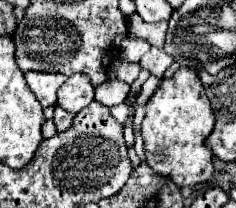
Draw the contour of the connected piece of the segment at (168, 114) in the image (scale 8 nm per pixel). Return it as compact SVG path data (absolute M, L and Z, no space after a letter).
M180 68L170 80L164 80L162 86L154 92L154 96L146 102L146 116L142 122L142 138L144 138L144 152L146 152L146 162L154 172L160 172L168 178L172 178L180 188L184 186L196 186L214 174L212 166L212 152L204 144L206 138L210 136L214 128L214 114L210 108L208 96L204 96L204 88L198 80L198 74L192 68Z

